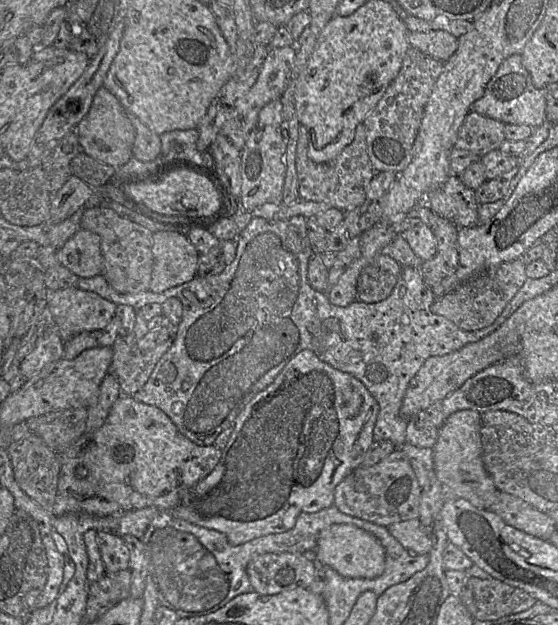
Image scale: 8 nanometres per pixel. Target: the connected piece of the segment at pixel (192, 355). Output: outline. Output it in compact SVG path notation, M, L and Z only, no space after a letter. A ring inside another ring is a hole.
M254 216L237 237L238 247L235 259L228 266L226 266L221 273L205 277L196 276L190 282L169 288L164 292L154 293L148 290L134 294L120 293L109 285L102 274L93 276L91 278L79 278L77 281L76 287L82 290L95 292L101 297L115 303L116 305L128 305L135 308L136 310L151 303L162 304L169 298L178 298L181 301L183 305L183 315L180 323L176 328L171 347L158 361L144 386L132 396L137 401L155 406L162 410L175 424L179 432L197 445L213 445L216 438L222 431L232 427L244 406L255 395L263 391L275 380L278 374L283 370L286 364L296 353L302 350L310 350L323 362L331 365L337 370L354 376L365 385L370 394L379 404L379 413L373 430L374 441L390 441L394 445L395 450L399 449L407 442L407 421L401 417L401 405L410 380L415 376L423 363L430 357L449 354L469 343L477 342L488 336L485 335L478 337L476 334L478 334L478 331L484 330L490 325L474 331L464 331L458 328L447 318L434 314L431 310L431 305L436 300L435 294L425 284L419 268L402 267L399 279L391 294L382 301L376 303L364 303L356 299L346 307L333 305L328 299L326 294L327 292L316 291L310 286L307 279L308 263L310 258L313 256L313 247L307 237L306 221L307 218L303 216L293 216L285 220L268 220L263 217Z

